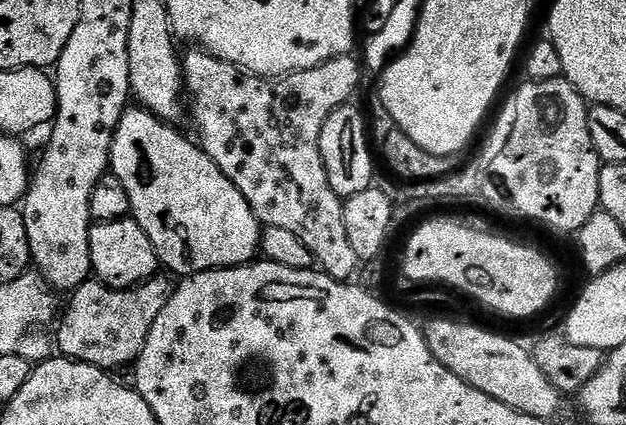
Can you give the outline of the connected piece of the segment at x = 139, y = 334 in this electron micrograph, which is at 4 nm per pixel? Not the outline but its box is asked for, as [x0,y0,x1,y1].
[55,274,175,370]

